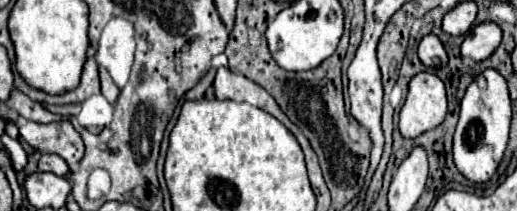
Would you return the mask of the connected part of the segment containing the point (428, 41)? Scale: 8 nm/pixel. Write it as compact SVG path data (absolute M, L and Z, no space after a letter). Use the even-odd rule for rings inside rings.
M428 34L422 38L422 42L418 46L418 56L426 68L440 68L440 66L448 64L446 50L436 34Z

